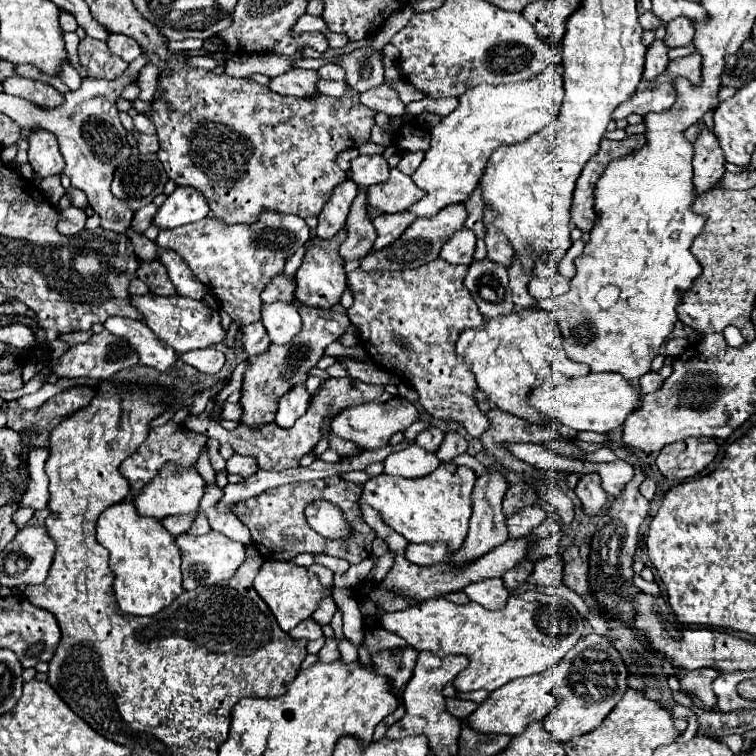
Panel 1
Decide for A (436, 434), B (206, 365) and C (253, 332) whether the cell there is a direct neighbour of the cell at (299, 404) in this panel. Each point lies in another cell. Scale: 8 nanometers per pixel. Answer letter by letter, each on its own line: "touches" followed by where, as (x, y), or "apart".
A: apart
B: apart
C: apart

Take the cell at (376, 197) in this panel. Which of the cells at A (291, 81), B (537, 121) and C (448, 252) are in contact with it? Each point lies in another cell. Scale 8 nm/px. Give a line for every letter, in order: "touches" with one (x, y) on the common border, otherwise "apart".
A: apart
B: touches (418, 188)
C: apart

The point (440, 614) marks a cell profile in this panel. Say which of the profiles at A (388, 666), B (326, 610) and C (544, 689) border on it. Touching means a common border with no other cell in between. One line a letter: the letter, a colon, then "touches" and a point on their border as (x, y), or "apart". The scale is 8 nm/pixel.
A: touches (414, 647)
B: apart
C: touches (515, 678)

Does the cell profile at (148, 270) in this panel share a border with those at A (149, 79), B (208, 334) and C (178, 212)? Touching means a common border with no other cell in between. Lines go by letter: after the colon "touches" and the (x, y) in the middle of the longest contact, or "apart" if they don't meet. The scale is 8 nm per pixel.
A: apart
B: touches (161, 294)
C: apart

